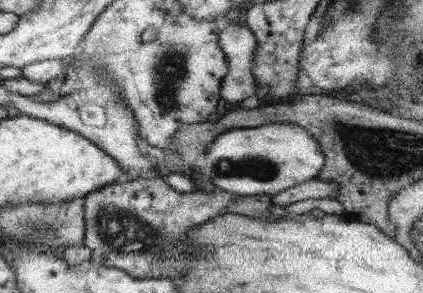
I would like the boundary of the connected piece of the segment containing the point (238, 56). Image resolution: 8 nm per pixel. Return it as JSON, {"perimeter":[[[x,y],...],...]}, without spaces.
{"perimeter":[[[243,23],[230,24],[219,31],[218,47],[226,57],[227,73],[220,81],[220,96],[224,102],[234,104],[254,96],[256,78],[250,70],[250,59],[256,49],[254,35]]]}

